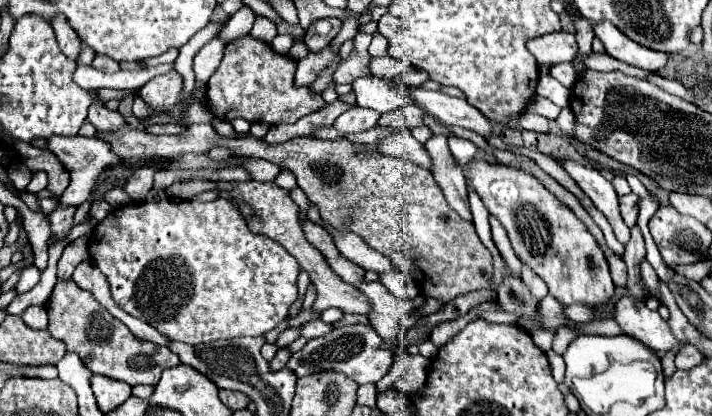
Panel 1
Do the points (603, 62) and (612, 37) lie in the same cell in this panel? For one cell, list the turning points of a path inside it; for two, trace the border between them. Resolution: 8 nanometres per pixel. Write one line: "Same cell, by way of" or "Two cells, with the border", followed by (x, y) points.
Two cells, with the border (606, 52), (611, 57), (619, 61), (622, 61), (623, 63), (627, 63), (630, 66), (635, 66), (644, 70), (649, 70), (650, 72), (654, 72)

